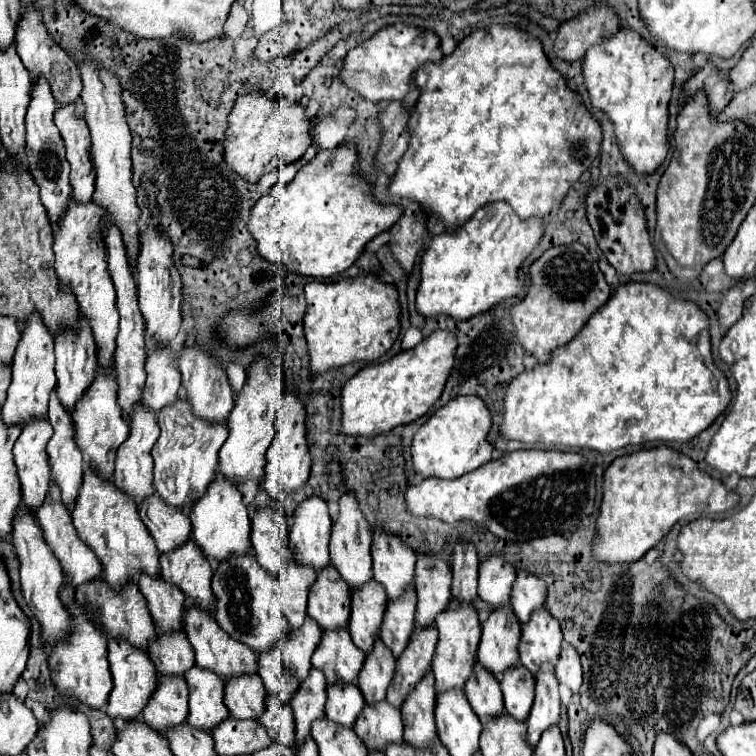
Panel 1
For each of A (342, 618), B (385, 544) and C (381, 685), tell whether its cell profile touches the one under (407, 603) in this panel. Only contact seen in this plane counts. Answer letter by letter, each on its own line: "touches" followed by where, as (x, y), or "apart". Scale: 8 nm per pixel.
A: apart
B: touches (402, 594)
C: touches (387, 646)

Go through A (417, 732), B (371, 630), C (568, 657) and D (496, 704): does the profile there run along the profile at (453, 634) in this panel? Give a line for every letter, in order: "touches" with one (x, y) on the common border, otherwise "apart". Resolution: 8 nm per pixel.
A: touches (434, 680)
B: apart
C: apart
D: touches (471, 675)

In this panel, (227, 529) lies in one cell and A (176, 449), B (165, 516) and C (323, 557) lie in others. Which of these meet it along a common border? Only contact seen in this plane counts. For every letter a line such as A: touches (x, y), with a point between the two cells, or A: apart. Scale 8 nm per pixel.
A: touches (204, 492)
B: touches (190, 525)
C: apart

